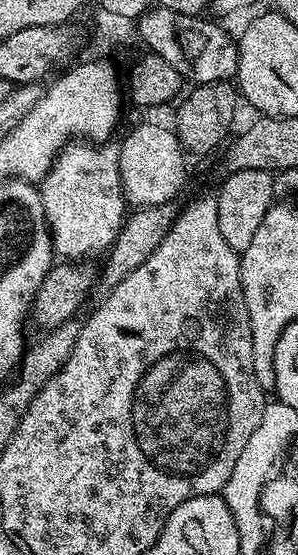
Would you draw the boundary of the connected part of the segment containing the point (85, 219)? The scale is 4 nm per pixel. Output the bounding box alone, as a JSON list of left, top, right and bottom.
[39,140,126,260]

